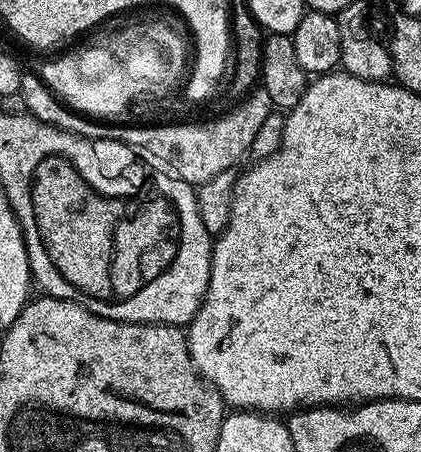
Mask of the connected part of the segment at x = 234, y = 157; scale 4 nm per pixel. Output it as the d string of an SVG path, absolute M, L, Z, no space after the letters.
M23 74L22 90L20 92L26 111L48 125L58 127L62 131L71 131L83 139L115 139L130 147L137 147L147 156L153 157L159 164L165 165L179 179L191 185L201 185L212 181L216 173L237 168L242 158L247 158L252 141L256 141L256 133L260 125L268 121L272 113L272 104L268 93L255 89L241 100L239 107L231 109L227 115L214 119L211 123L170 123L159 125L156 129L137 129L137 131L103 130L101 127L91 127L82 123L78 114L70 111L46 86L41 74Z

